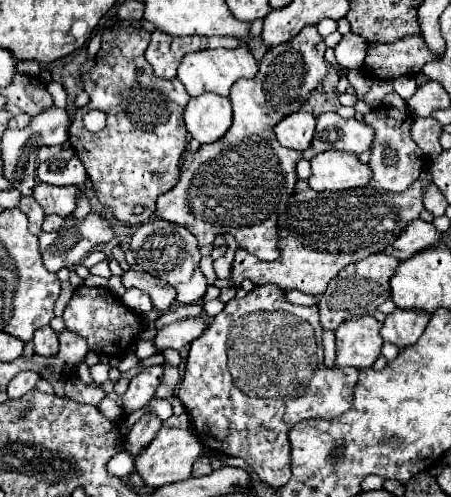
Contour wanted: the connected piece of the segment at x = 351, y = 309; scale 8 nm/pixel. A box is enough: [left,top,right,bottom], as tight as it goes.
[319,253,399,331]

